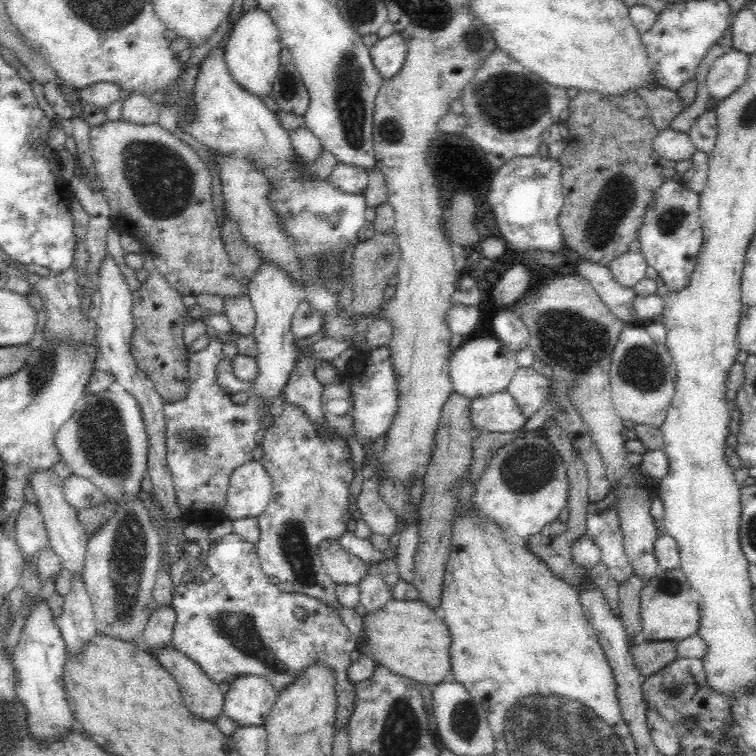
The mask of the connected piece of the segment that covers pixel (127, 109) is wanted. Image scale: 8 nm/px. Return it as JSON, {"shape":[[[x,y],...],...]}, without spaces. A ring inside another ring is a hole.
{"shape":[[[139,92],[130,94],[123,100],[121,107],[121,119],[132,124],[148,125],[158,123],[160,101],[154,101]]]}

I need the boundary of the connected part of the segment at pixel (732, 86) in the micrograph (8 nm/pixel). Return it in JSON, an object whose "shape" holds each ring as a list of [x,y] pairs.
{"shape":[[[731,48],[710,67],[706,77],[709,96],[716,100],[724,100],[730,96],[747,77],[750,55]]]}

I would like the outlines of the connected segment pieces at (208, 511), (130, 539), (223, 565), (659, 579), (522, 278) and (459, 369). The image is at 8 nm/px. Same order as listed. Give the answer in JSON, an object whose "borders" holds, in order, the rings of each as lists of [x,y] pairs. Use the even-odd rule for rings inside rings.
{"borders":[[[[210,338],[208,346],[198,352],[189,353],[190,390],[188,395],[180,401],[165,403],[163,415],[166,433],[166,461],[174,491],[176,503],[180,505],[180,514],[186,522],[200,522],[211,525],[223,517],[223,510],[227,503],[227,490],[232,472],[252,460],[252,452],[256,448],[256,432],[261,429],[259,422],[266,415],[266,403],[262,399],[254,398],[245,404],[234,404],[231,394],[226,392],[216,378],[216,367],[224,357],[223,343]]],[[[110,387],[86,394],[74,414],[54,435],[56,450],[72,471],[72,476],[90,480],[105,494],[108,502],[116,504],[116,512],[96,532],[89,535],[82,577],[93,604],[97,632],[129,643],[141,643],[142,632],[149,619],[146,604],[152,598],[159,564],[158,552],[161,548],[160,536],[148,516],[148,507],[138,498],[140,482],[148,474],[148,441],[142,415],[139,401],[130,392],[124,388]]],[[[234,532],[224,535],[212,544],[208,550],[207,568],[210,568],[211,578],[202,583],[180,582],[173,588],[171,605],[176,611],[175,627],[170,644],[176,650],[184,653],[217,683],[223,682],[229,676],[258,675],[264,677],[280,692],[288,688],[304,672],[306,666],[319,662],[327,666],[335,676],[335,693],[337,702],[335,730],[349,724],[350,716],[356,702],[356,686],[348,678],[348,668],[352,664],[350,652],[358,650],[356,637],[343,623],[335,608],[324,604],[321,600],[312,598],[296,591],[281,592],[277,584],[270,583],[269,576],[264,574],[258,559],[257,546],[250,544]],[[294,608],[306,608],[304,620],[294,617]]],[[[680,567],[672,570],[658,570],[656,576],[652,576],[645,582],[640,594],[641,640],[678,642],[696,634],[700,628],[698,600],[698,592],[688,583]]],[[[522,262],[510,264],[508,270],[499,278],[498,284],[492,290],[492,298],[494,298],[497,311],[512,307],[532,288],[532,270]]],[[[492,336],[467,338],[453,350],[449,364],[449,375],[453,392],[474,399],[487,394],[507,390],[510,379],[519,369],[516,352],[508,350],[500,340]]]]}

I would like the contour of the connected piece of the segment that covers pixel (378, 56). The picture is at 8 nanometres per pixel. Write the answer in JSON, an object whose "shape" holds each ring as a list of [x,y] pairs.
{"shape":[[[393,32],[379,39],[370,48],[370,56],[380,76],[389,79],[400,72],[406,60],[406,50],[406,39],[400,33]]]}

